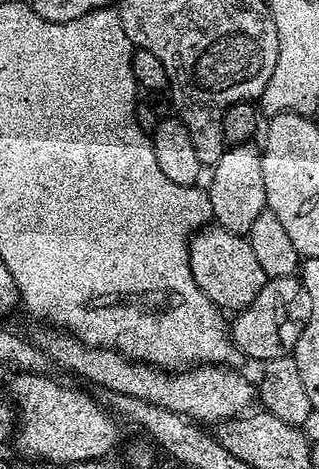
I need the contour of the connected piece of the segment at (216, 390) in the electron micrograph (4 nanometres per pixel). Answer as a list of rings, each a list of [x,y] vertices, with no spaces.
[[[42,328],[32,334],[32,341],[39,346],[51,358],[55,367],[63,366],[70,374],[76,374],[80,378],[91,382],[94,388],[102,387],[111,390],[112,393],[123,393],[126,396],[139,397],[148,404],[158,405],[170,412],[182,414],[183,417],[193,420],[198,424],[217,424],[226,422],[229,418],[237,418],[249,411],[250,406],[256,402],[256,386],[249,382],[238,370],[230,370],[229,365],[215,364],[212,366],[192,366],[188,370],[162,370],[159,366],[149,366],[147,362],[133,362],[125,358],[118,350],[109,350],[99,346],[84,344],[75,336],[67,334],[57,328]]]

